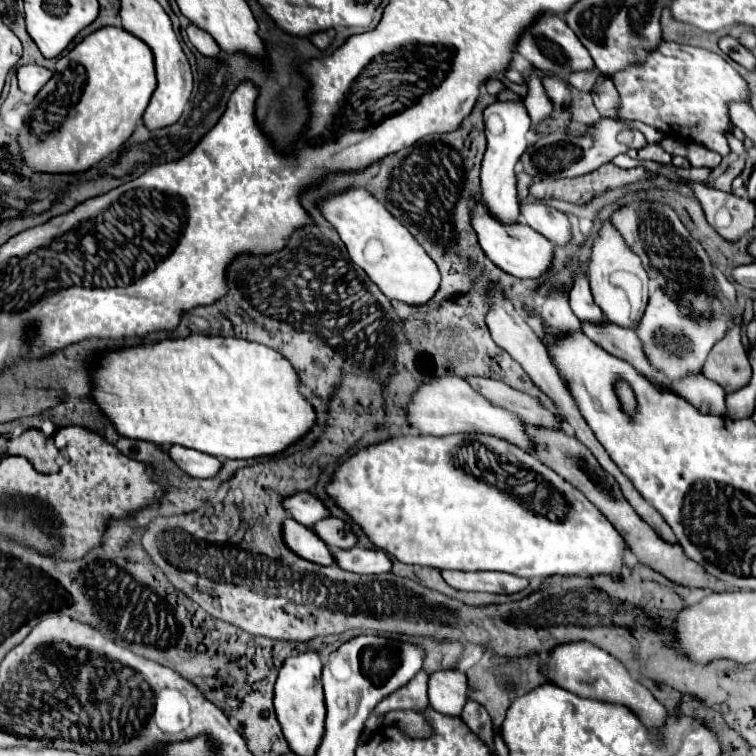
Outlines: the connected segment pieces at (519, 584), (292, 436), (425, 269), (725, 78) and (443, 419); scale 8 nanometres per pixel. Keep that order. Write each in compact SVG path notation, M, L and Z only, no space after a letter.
M441 571L443 579L461 591L487 591L487 593L519 593L523 591L529 581L509 575L509 573L495 573L495 571Z
M189 335L185 339L167 339L155 345L139 345L139 347L131 347L123 351L109 351L103 355L99 369L93 373L93 379L95 379L95 393L93 393L95 401L111 417L111 421L115 423L117 431L121 431L121 435L143 439L143 441L153 441L157 445L183 445L189 449L197 449L201 453L209 453L219 459L255 459L255 457L265 457L265 455L267 457L279 455L291 445L295 445L297 441L301 441L315 427L315 421L317 421L315 407L299 391L301 379L295 367L291 365L291 361L283 359L279 351L273 351L269 347L263 347L263 345L245 341L245 339L237 339L237 337Z
M351 189L323 201L321 211L341 235L351 261L361 267L389 299L407 305L425 305L435 297L441 285L437 263L425 255L425 249L415 241L407 227L403 227L381 203L377 203L373 195L365 189Z
M663 41L657 47L657 51L653 51L653 55L649 55L649 59L643 65L633 65L633 67L613 75L611 79L621 95L621 107L619 107L621 117L643 121L667 137L677 137L681 141L703 145L711 151L717 151L721 157L731 153L727 135L731 135L735 129L735 125L729 117L729 105L735 101L749 103L749 99L751 99L749 83L721 55L711 53L707 49L691 47L691 45L679 45L673 41L671 43Z
M441 377L431 379L429 383L423 383L415 397L409 403L409 423L419 429L425 435L445 437L455 433L481 433L481 435L493 435L499 439L505 439L513 443L515 447L537 455L535 443L527 433L527 423L513 411L507 411L505 407L499 407L485 399L479 391L475 391L465 379L461 377Z

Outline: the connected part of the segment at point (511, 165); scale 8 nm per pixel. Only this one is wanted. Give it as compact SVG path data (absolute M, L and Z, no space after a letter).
M495 101L493 105L489 105L485 109L487 151L485 151L483 163L481 163L483 199L485 199L489 213L507 225L519 223L519 219L521 219L519 199L517 199L517 189L515 189L515 165L529 143L529 135L527 135L529 127L531 127L531 119L529 119L523 103Z

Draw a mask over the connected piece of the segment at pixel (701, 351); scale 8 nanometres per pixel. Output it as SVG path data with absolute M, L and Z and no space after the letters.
M655 289L649 297L649 307L641 319L641 327L637 327L637 335L645 343L645 351L649 351L649 359L665 371L665 375L683 375L685 371L701 371L707 353L715 345L715 341L723 339L729 331L731 317L727 315L713 315L701 323L691 323L689 315L681 311L661 289Z

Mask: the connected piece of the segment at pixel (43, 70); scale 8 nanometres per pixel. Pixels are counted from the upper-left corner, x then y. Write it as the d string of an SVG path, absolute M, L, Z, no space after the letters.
M23 65L17 69L19 89L31 97L35 97L51 77L53 77L53 71L41 65Z

